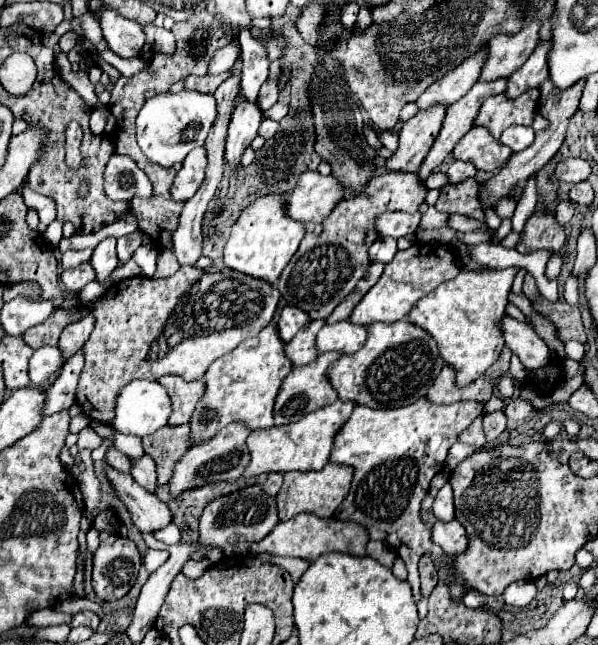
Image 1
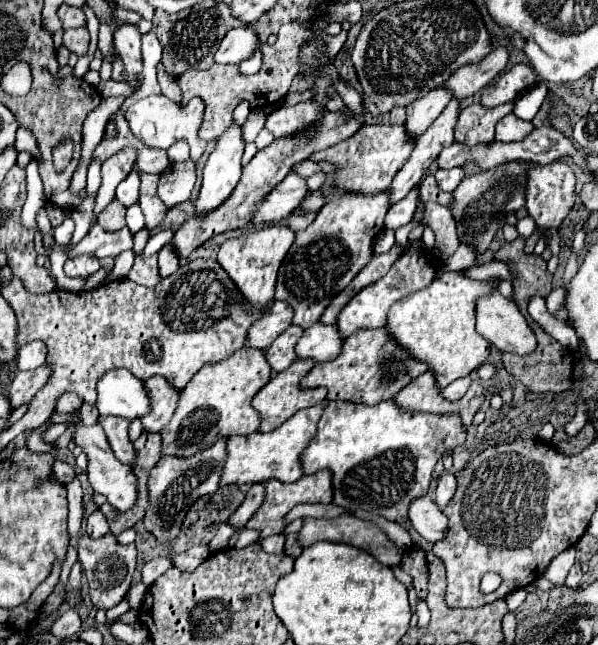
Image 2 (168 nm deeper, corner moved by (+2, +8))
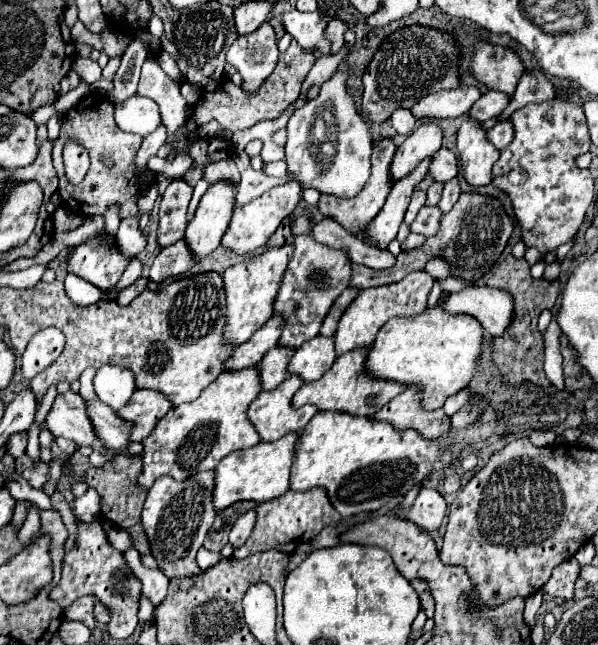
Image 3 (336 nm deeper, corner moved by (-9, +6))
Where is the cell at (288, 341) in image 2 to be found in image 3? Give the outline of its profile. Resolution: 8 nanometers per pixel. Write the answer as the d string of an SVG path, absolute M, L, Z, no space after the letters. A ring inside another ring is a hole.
M272 347L262 363L260 363L260 377L262 377L262 389L274 389L288 377L288 363L294 357L296 347Z

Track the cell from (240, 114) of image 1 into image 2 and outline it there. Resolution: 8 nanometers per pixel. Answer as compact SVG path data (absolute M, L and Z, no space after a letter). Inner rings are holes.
M231 125L219 139L209 155L209 161L203 169L203 183L199 197L195 201L195 215L207 215L209 211L221 207L225 199L233 193L235 185L241 177L241 155L243 155L243 139L241 129Z

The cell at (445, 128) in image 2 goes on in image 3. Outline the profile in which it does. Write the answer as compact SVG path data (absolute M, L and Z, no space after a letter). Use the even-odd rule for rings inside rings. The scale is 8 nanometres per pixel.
M422 159L412 173L408 173L404 179L400 179L392 187L392 191L390 191L384 207L376 215L376 219L372 219L372 223L368 227L368 235L378 243L380 249L386 249L388 243L396 237L416 185L428 175L428 165L430 165L430 159Z

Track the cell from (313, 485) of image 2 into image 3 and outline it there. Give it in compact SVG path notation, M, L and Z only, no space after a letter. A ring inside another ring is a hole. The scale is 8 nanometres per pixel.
M314 487L310 491L288 491L272 501L258 505L258 521L248 537L248 541L234 551L236 559L244 559L248 555L260 553L264 549L280 549L284 553L292 553L296 545L312 541L324 527L330 523L338 523L342 517L330 505L330 499L324 487Z

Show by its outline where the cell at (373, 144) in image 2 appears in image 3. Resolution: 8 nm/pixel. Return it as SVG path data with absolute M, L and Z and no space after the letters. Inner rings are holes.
M386 139L386 143L382 143L382 149L380 149L380 145L374 145L372 157L370 157L372 159L372 175L370 175L368 183L364 185L364 189L356 197L350 197L350 199L336 197L336 195L322 195L320 201L318 201L320 213L326 215L326 217L336 219L350 233L358 233L360 229L364 229L372 221L372 217L376 217L376 213L382 209L382 205L384 205L392 185L394 185L392 175L390 175L390 165L392 165L394 153L396 153L396 145L394 145L392 139Z

